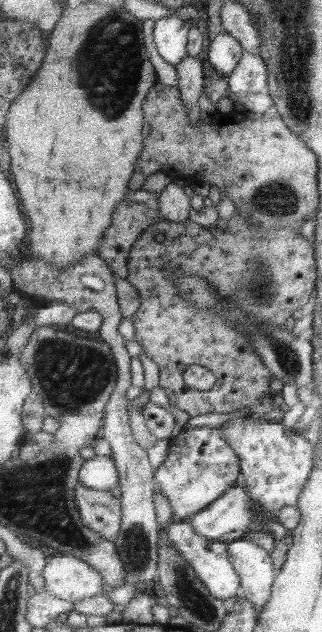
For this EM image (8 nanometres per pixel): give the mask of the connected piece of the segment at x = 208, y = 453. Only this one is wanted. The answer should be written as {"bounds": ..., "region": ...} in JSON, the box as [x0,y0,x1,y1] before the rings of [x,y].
{"bounds":[156,424,242,521],"region":[[[225,424],[217,428],[186,427],[179,436],[171,440],[168,459],[156,471],[156,488],[158,493],[163,493],[173,503],[176,520],[190,521],[206,508],[212,506],[215,500],[219,500],[237,484],[242,478],[242,463],[240,456],[233,448],[225,435]]]}

